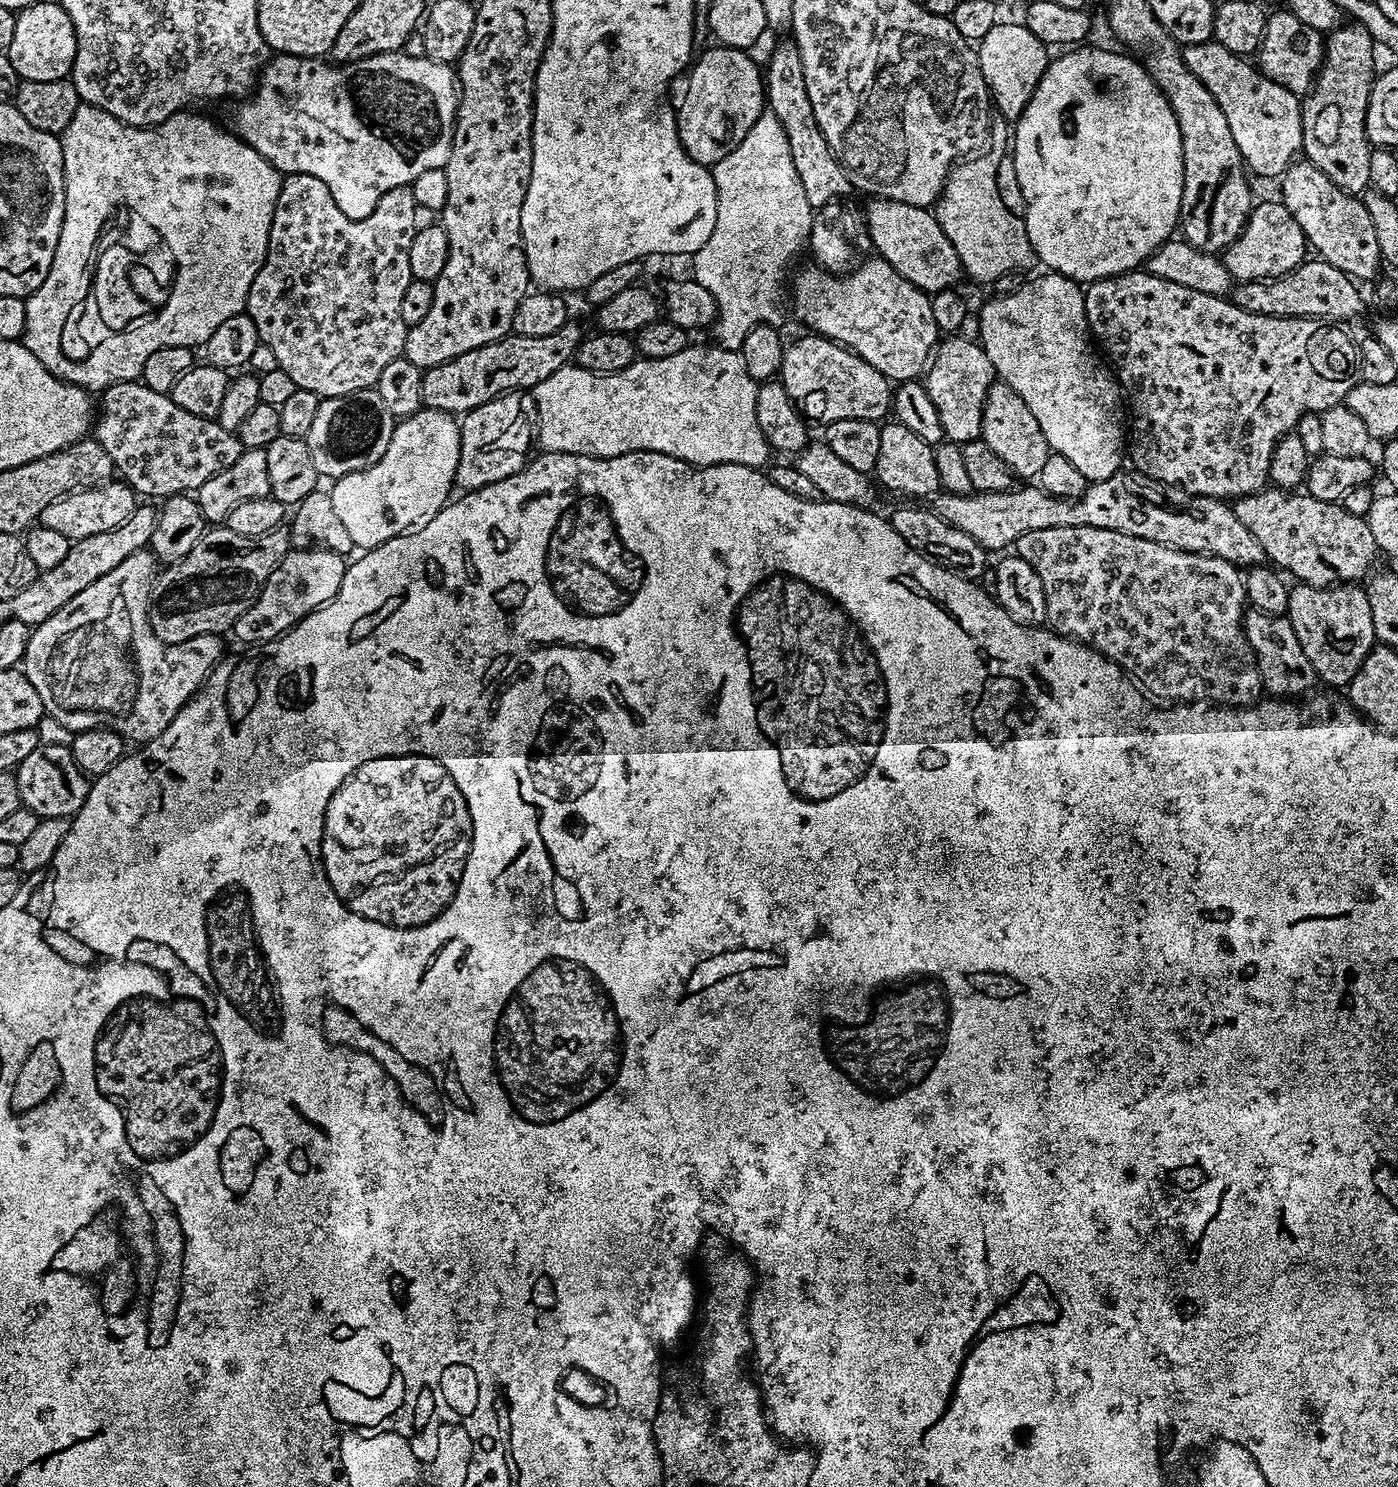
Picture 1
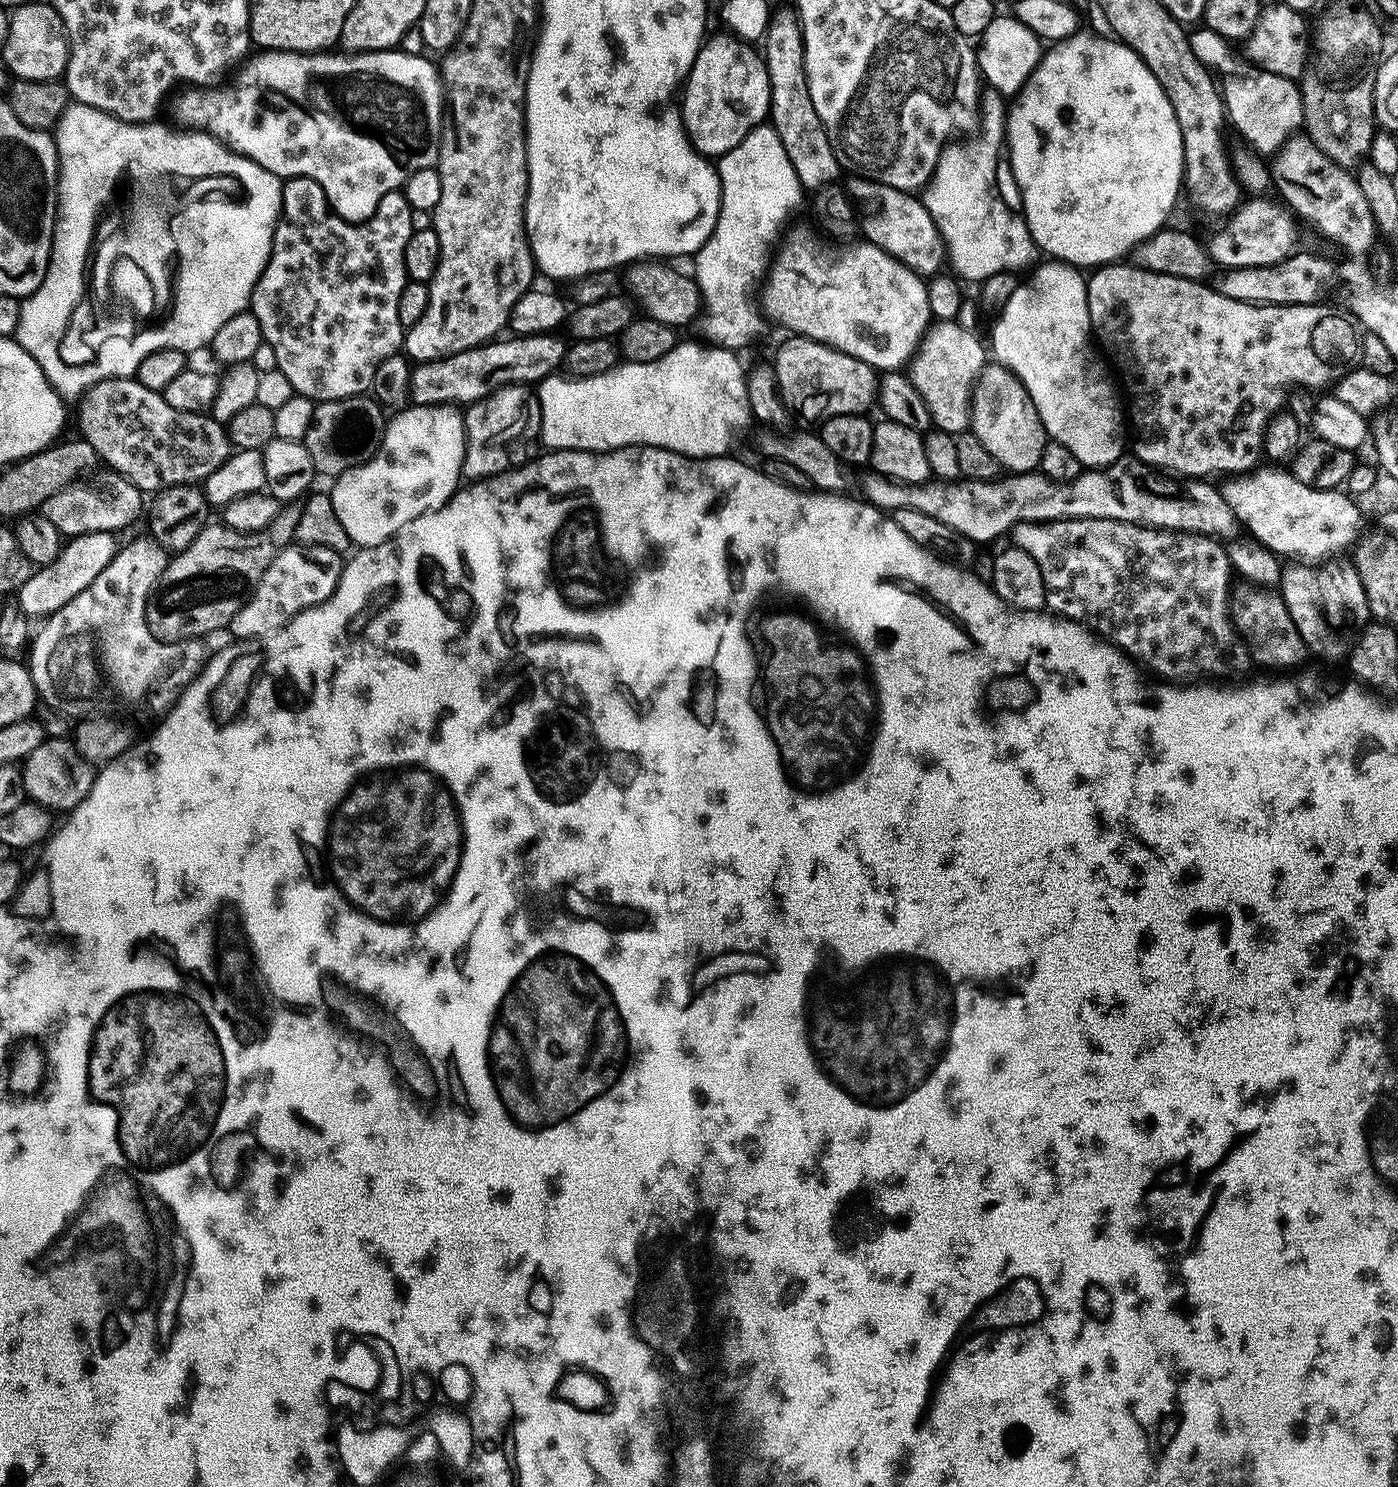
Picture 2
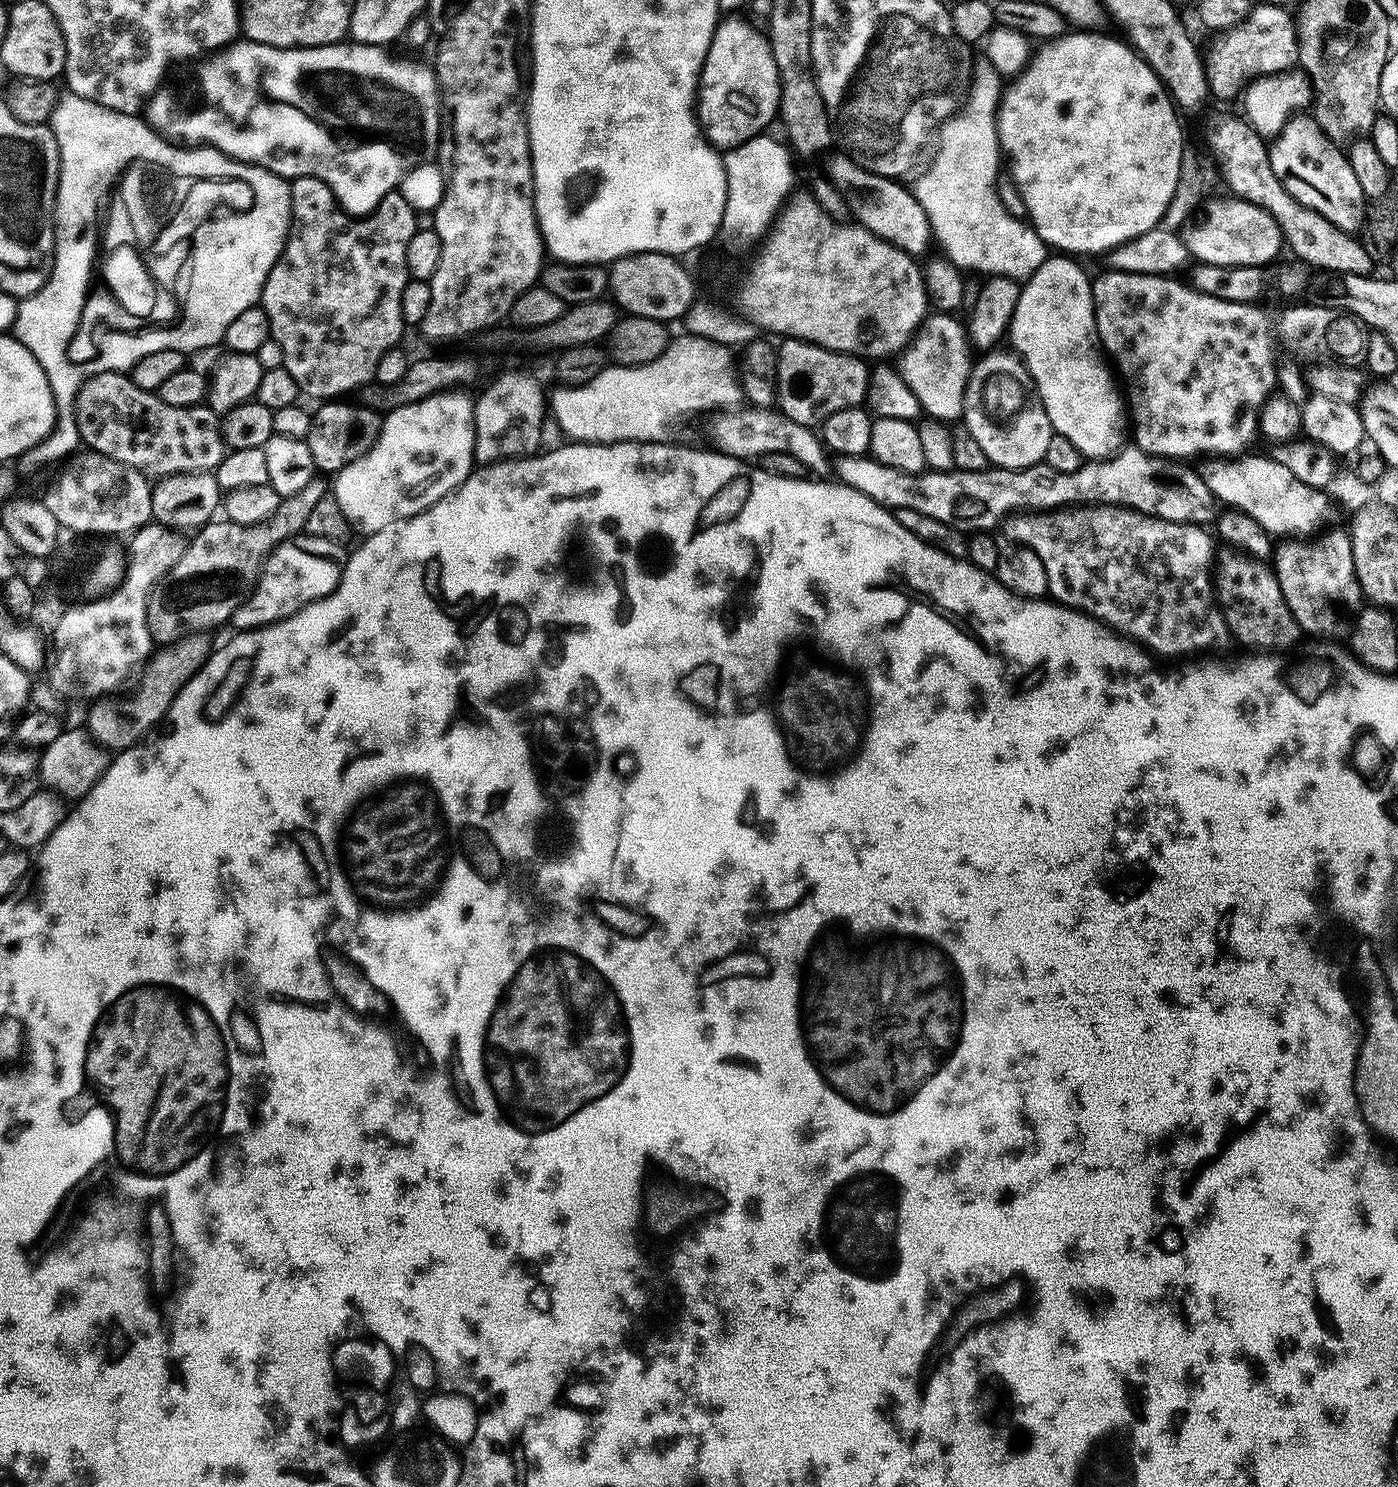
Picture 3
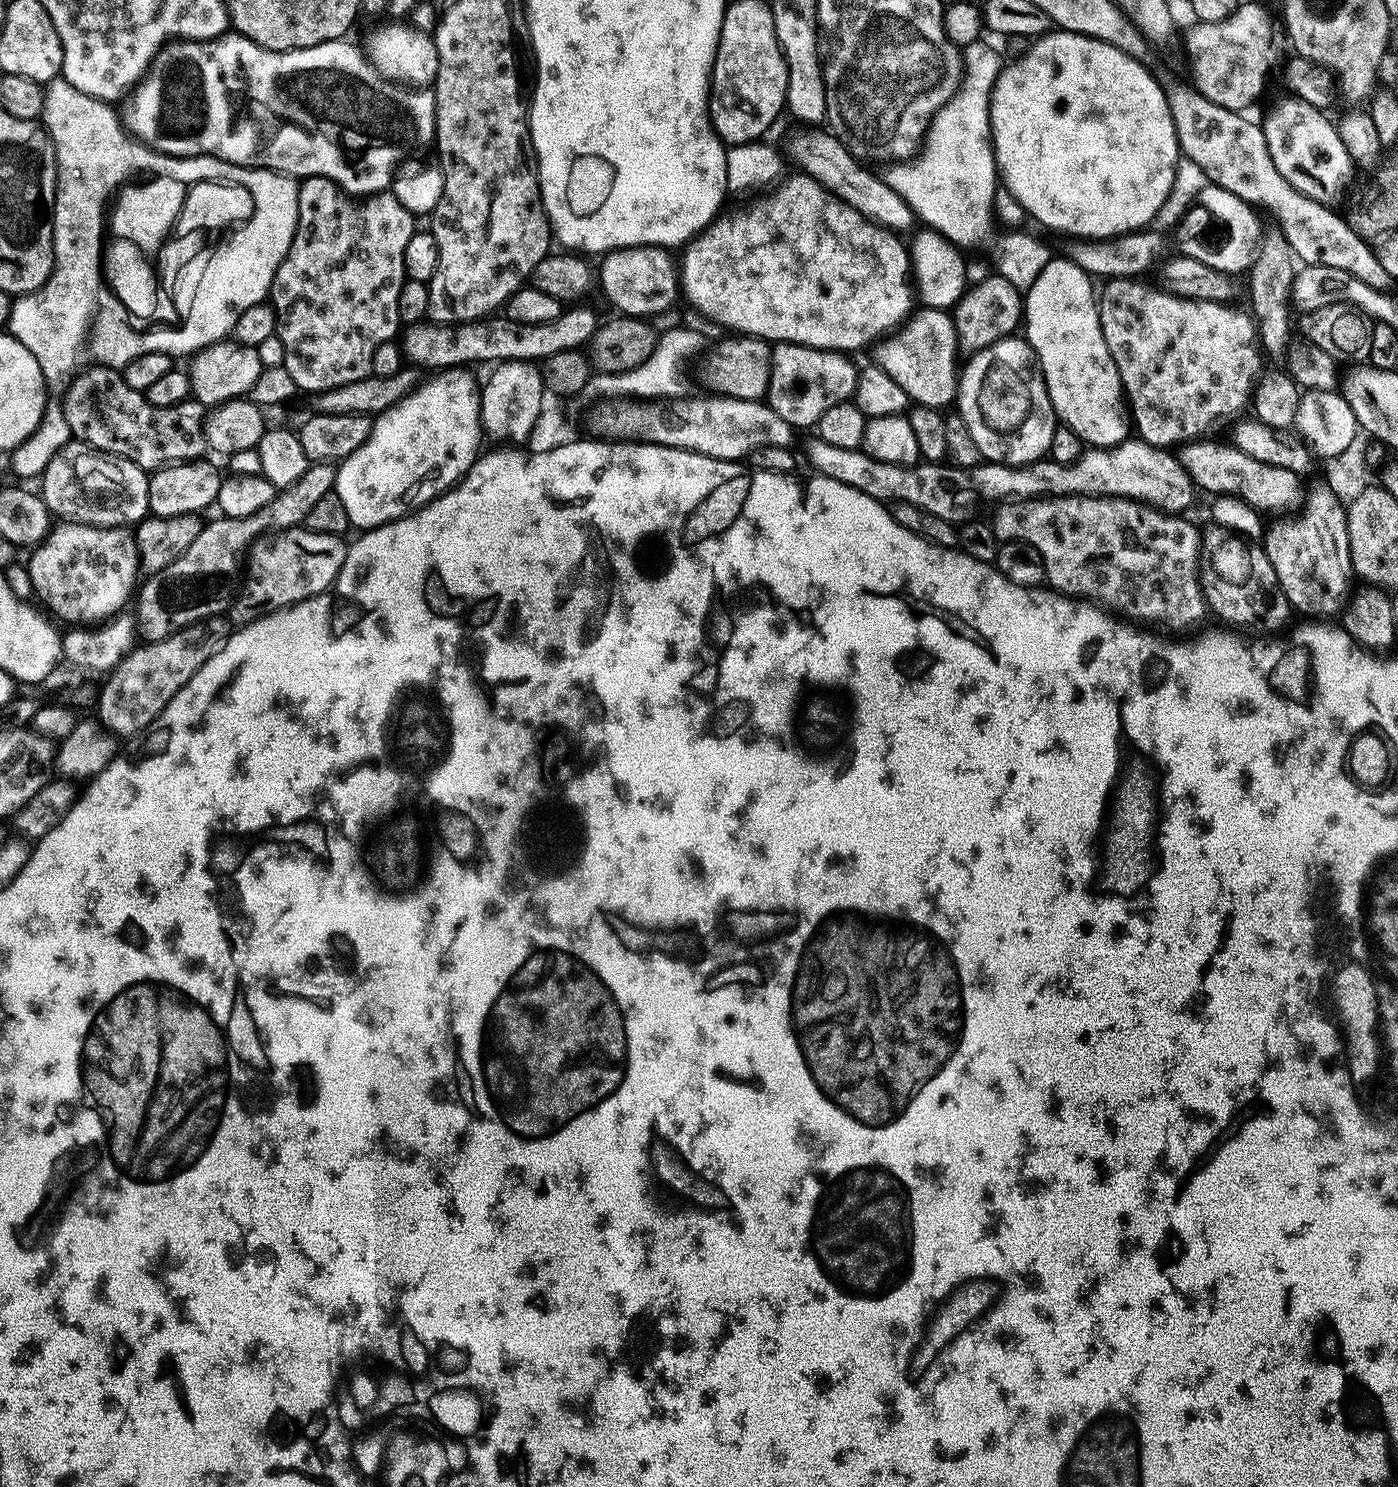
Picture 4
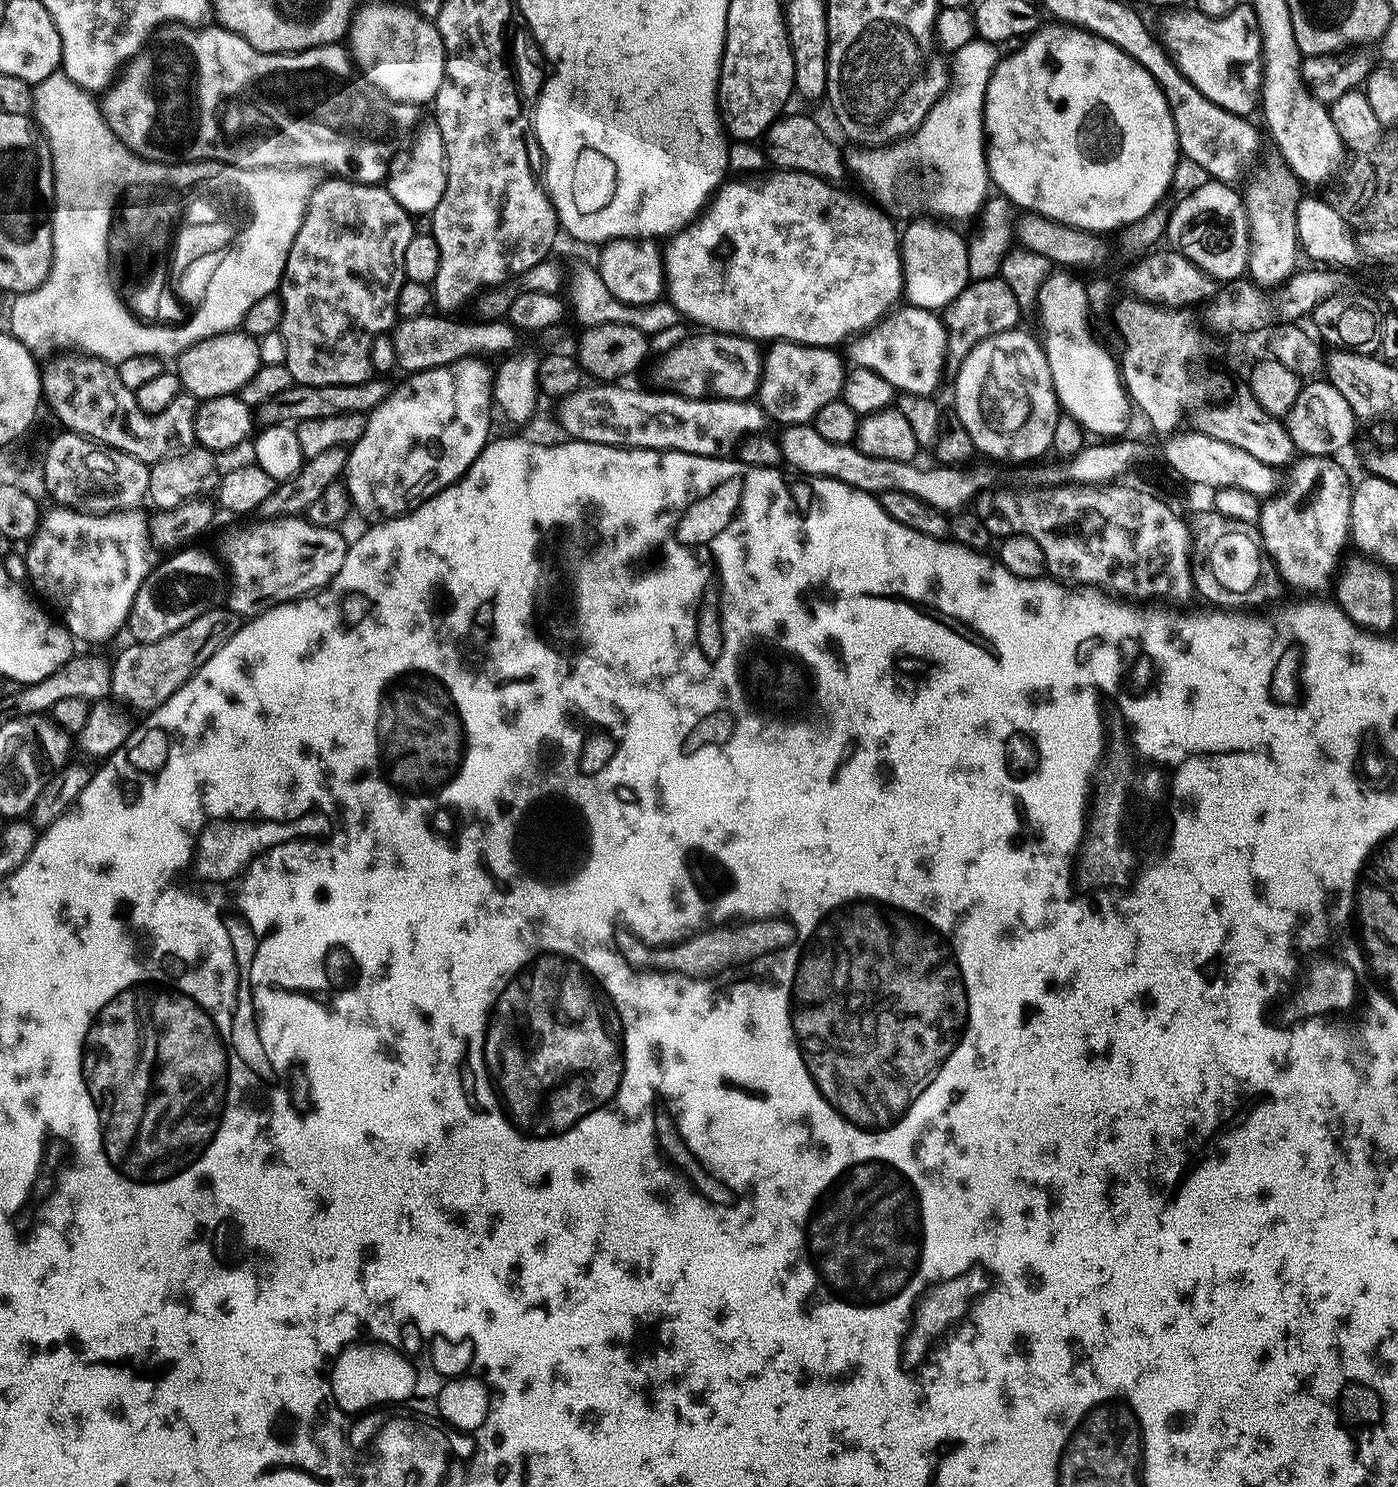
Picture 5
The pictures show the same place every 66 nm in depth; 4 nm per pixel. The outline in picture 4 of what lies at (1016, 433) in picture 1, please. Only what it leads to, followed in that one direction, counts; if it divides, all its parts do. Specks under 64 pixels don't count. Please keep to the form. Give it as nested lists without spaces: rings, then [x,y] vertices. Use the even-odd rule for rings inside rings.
[[[1005,338],[989,348],[967,357],[958,376],[958,411],[970,426],[970,435],[978,442],[978,450],[985,461],[993,464],[1023,466],[1048,456],[1048,447],[1058,426],[1058,417],[1048,397],[1048,387],[1034,363],[1034,353],[1027,339]]]

